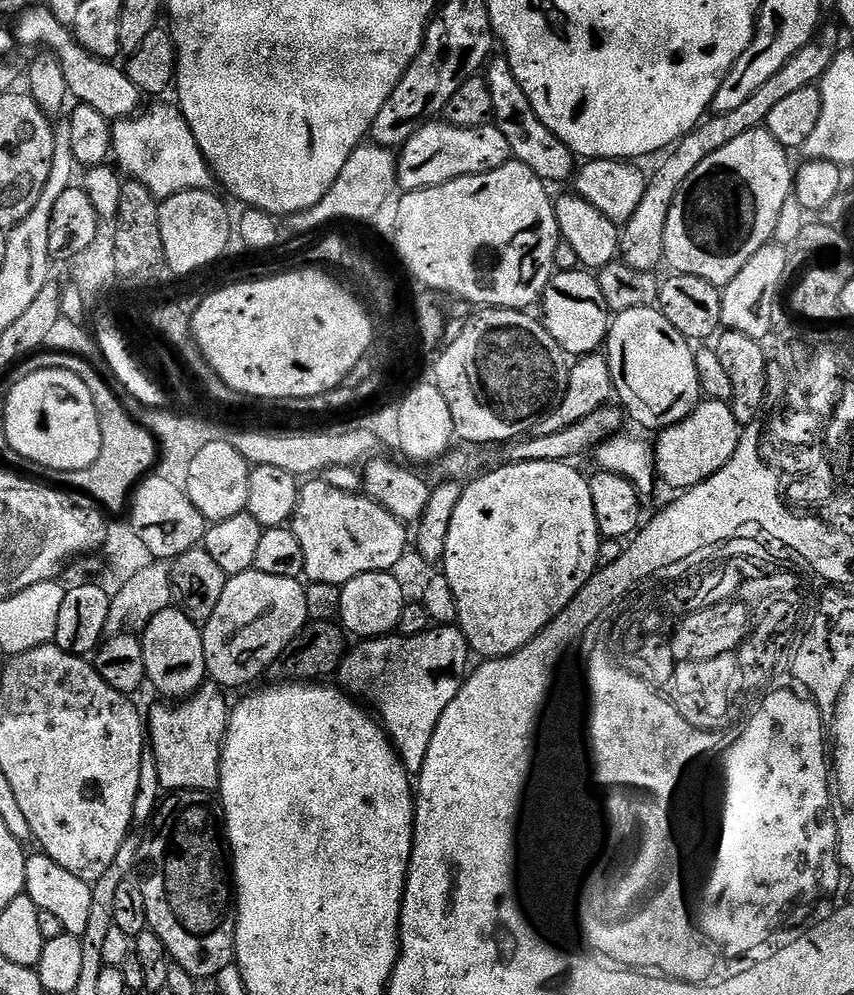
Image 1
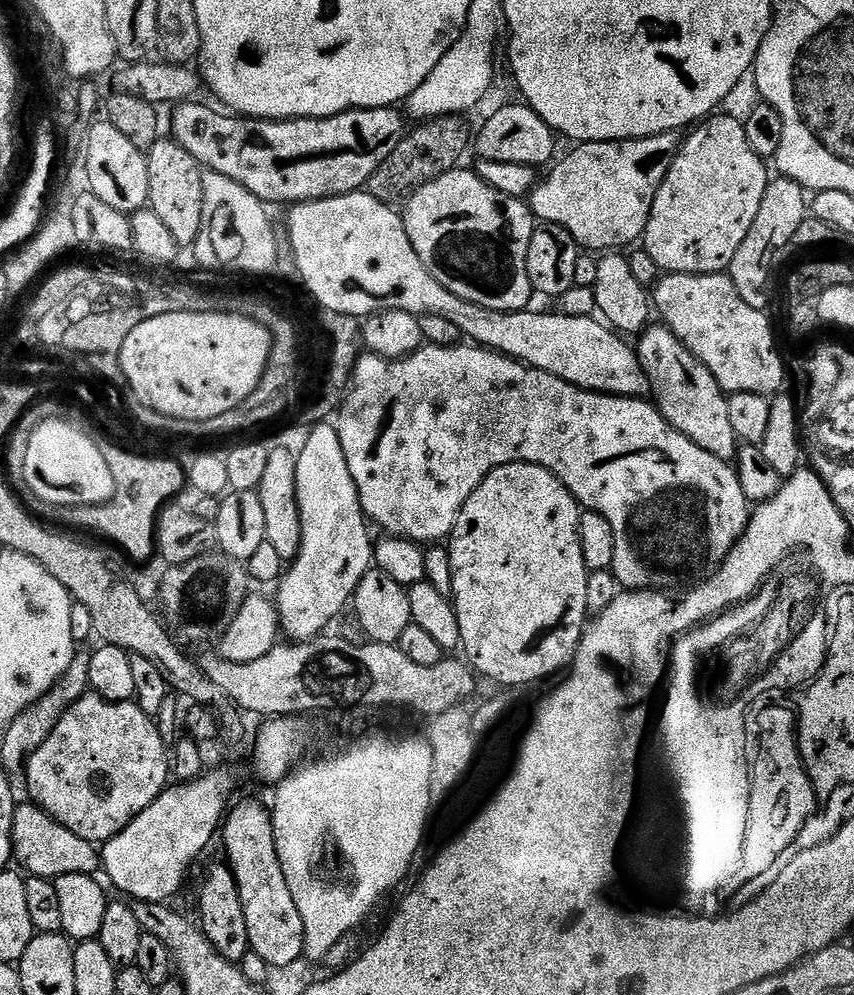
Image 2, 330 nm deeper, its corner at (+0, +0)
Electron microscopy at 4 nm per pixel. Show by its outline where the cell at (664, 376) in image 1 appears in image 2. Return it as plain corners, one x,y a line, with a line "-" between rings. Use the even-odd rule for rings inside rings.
656,322
639,333
634,347
642,362
642,370
648,379
651,399
656,409
666,418
674,430
681,432
707,453
714,454
724,463
731,463
738,451
734,428
727,416
727,395
718,386
717,380
673,332

